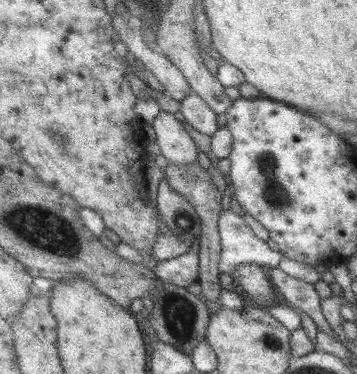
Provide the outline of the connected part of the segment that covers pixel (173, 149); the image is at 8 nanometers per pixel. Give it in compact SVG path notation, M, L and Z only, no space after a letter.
M160 110L152 120L151 127L156 134L155 143L168 163L192 164L197 160L198 149L182 126L178 115Z

